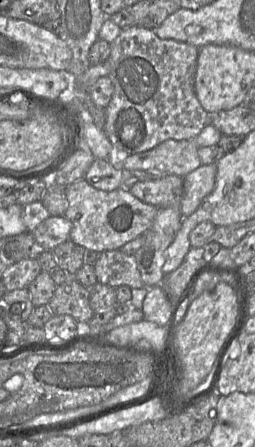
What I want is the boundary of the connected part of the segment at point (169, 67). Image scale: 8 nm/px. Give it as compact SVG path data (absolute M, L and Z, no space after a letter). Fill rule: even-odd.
M132 26L123 29L121 33L117 36L117 38L115 38L115 40L110 44L111 50L108 58L110 71L108 77L113 85L113 95L108 105L104 109L105 125L103 131L113 145L113 149L116 151L117 154L116 157L128 156L129 154L145 152L154 148L161 142L169 139L193 140L210 121L210 114L205 111L204 108L201 106L194 91L194 78L199 48L191 44L179 42L173 39L161 39L154 33L153 30L139 26Z

